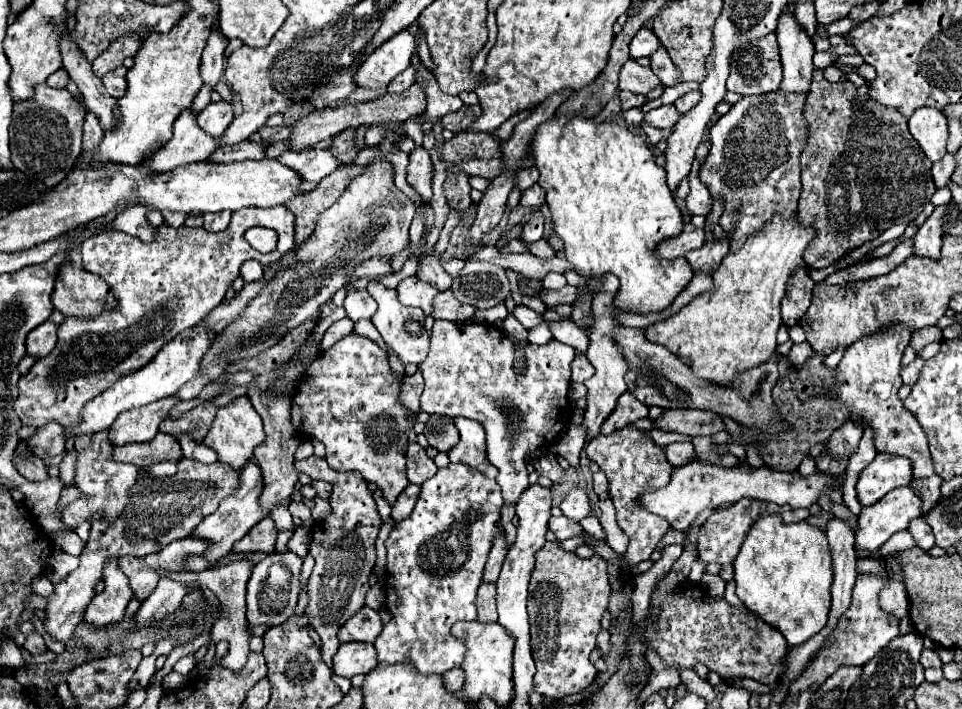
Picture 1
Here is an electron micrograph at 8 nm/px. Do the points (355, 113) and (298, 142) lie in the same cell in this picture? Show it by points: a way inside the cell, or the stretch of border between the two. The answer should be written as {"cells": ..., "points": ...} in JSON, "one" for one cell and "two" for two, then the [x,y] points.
{"cells":"one","points":[[328,127]]}

